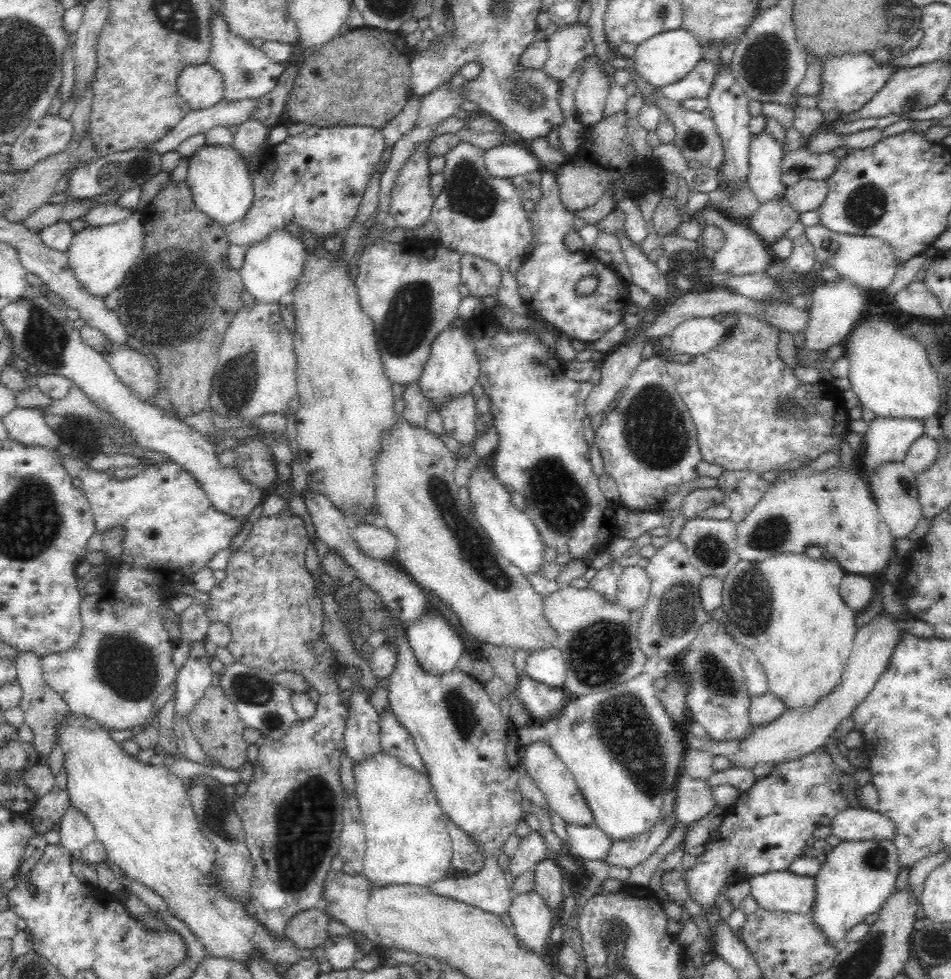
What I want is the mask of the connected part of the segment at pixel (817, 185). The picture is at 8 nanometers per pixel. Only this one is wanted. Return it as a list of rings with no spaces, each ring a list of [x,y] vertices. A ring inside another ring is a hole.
[[[804,179],[787,188],[785,200],[799,214],[816,210],[828,195],[828,186],[824,180]]]

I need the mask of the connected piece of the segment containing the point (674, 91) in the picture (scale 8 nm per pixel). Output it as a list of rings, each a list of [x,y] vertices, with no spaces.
[[[700,60],[694,70],[685,78],[660,88],[662,95],[679,103],[686,99],[708,97],[717,78],[719,66],[719,62],[716,61]]]

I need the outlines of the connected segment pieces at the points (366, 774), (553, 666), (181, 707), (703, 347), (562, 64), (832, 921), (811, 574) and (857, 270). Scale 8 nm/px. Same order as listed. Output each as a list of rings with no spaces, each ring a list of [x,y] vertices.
[[[382,750],[354,763],[353,772],[355,792],[367,837],[363,877],[374,886],[420,885],[426,887],[428,883],[442,880],[451,868],[453,850],[445,823],[445,814],[438,803],[428,776]]]
[[[557,645],[529,652],[525,674],[552,688],[562,688],[566,680],[566,664]]]
[[[204,639],[191,643],[190,656],[175,680],[174,712],[187,720],[187,714],[203,697],[213,676],[210,660],[204,649]]]
[[[694,317],[684,319],[669,336],[672,339],[671,349],[690,356],[703,355],[726,340],[729,328],[714,317]]]
[[[587,24],[560,25],[548,38],[549,58],[543,70],[558,82],[574,72],[583,59],[595,56],[595,45]]]
[[[892,839],[841,841],[830,847],[816,879],[816,898],[812,906],[812,921],[824,931],[830,945],[841,947],[845,934],[872,913],[895,891],[900,871],[898,849]]]
[[[785,553],[773,558],[766,558],[763,562],[740,560],[723,581],[723,602],[721,607],[728,615],[726,629],[740,646],[748,647],[754,653],[758,663],[765,671],[766,679],[768,680],[767,691],[782,700],[787,709],[810,709],[820,698],[826,697],[828,692],[834,690],[834,686],[840,682],[845,672],[857,631],[857,626],[854,623],[857,612],[852,611],[844,603],[844,599],[840,595],[840,581],[845,575],[846,573],[840,567],[840,564],[833,558],[829,560],[825,560],[824,558],[813,560],[812,558],[808,558],[805,553]]]
[[[816,224],[805,227],[810,244],[814,245],[817,261],[822,268],[834,268],[843,278],[849,279],[864,290],[880,290],[889,286],[898,264],[892,247],[880,237],[844,234]]]

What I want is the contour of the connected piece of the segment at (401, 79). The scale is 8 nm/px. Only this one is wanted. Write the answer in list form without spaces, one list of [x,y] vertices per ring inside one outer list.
[[[358,27],[345,35],[334,37],[332,41],[310,52],[299,66],[298,75],[286,100],[286,116],[295,123],[306,126],[370,126],[380,129],[396,114],[400,114],[406,101],[412,96],[410,80],[410,57],[412,48],[405,42],[405,36],[398,31],[385,31],[374,27]]]

